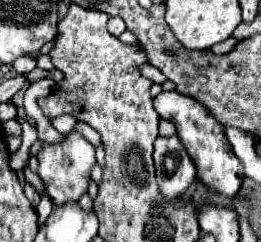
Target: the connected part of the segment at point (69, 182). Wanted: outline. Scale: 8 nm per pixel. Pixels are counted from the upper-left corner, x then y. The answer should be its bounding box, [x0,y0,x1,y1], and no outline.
[39,130,97,206]

